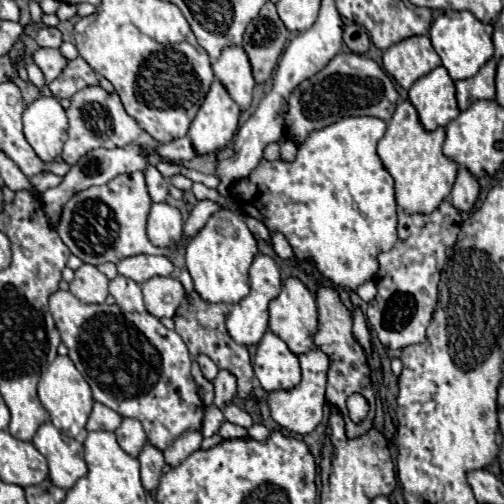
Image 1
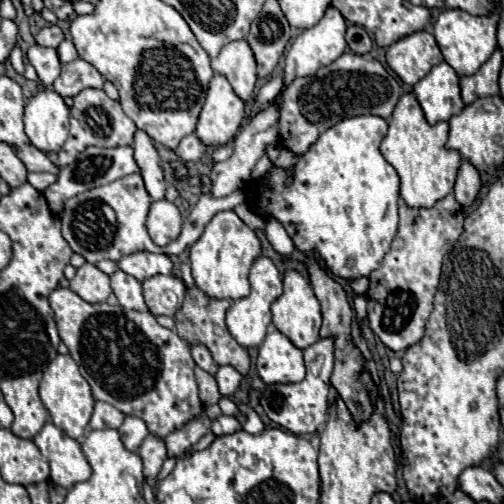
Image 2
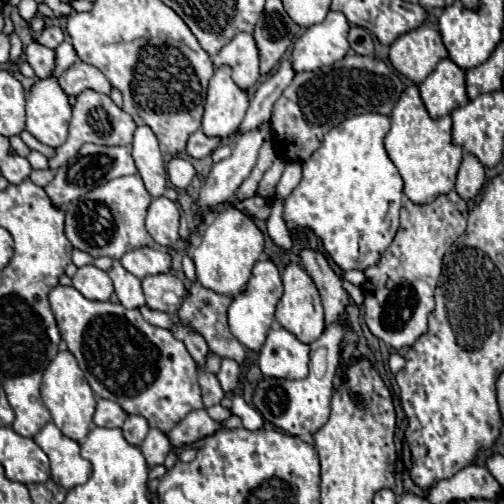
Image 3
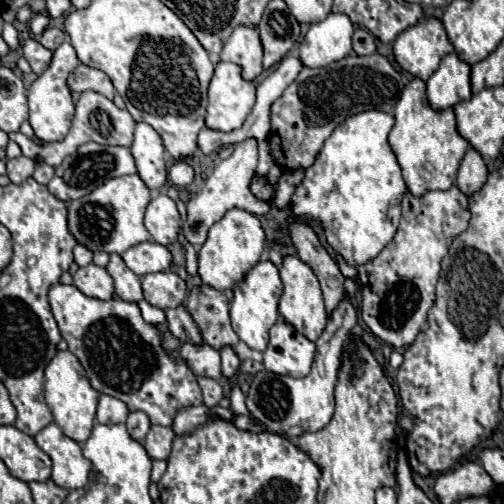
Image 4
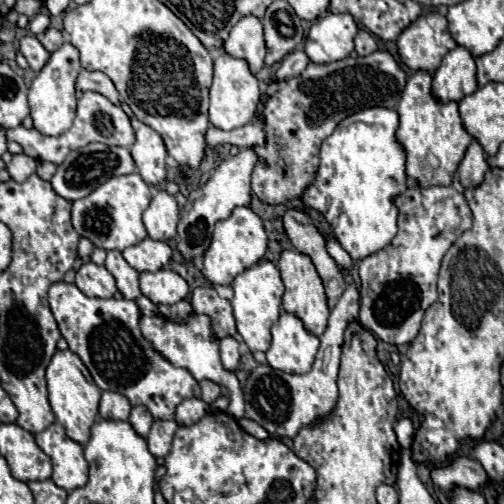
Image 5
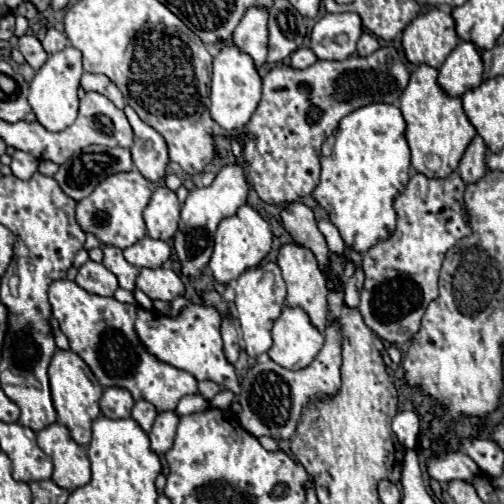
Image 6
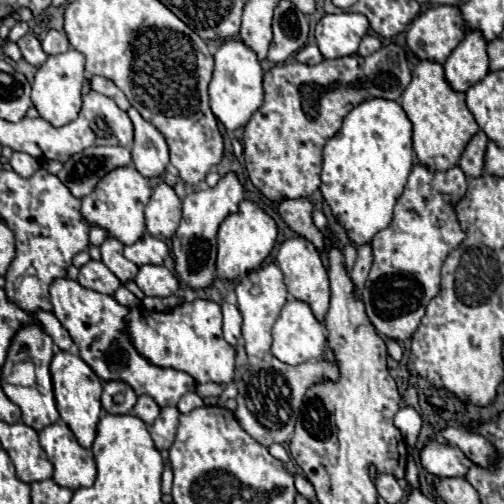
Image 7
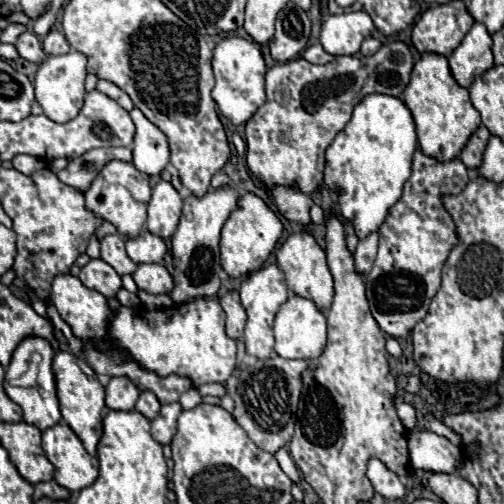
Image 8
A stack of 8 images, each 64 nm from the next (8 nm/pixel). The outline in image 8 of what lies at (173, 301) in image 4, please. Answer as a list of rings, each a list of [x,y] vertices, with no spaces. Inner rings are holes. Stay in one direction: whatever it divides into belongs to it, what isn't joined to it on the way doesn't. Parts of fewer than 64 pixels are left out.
[[[138,264],[132,278],[148,294],[170,294],[174,288],[174,280],[164,264]]]

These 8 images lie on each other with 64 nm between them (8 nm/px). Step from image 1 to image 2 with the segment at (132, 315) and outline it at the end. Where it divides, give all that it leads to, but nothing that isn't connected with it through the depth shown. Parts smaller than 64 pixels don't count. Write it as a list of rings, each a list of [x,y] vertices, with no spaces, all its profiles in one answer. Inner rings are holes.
[[[56,288],[48,300],[60,338],[68,346],[72,360],[78,364],[96,400],[112,404],[126,416],[142,418],[148,432],[160,436],[160,440],[168,432],[188,424],[192,416],[204,412],[188,342],[160,326],[150,312],[90,304],[68,288]]]

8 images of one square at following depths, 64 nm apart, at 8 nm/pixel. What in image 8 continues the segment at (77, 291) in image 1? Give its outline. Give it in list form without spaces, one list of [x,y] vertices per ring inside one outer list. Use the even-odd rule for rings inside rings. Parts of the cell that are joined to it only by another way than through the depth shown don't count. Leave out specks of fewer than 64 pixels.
[[[90,260],[82,270],[80,270],[80,282],[86,288],[98,290],[106,298],[114,298],[116,292],[122,288],[120,276],[114,272],[112,266],[108,266],[104,260]]]

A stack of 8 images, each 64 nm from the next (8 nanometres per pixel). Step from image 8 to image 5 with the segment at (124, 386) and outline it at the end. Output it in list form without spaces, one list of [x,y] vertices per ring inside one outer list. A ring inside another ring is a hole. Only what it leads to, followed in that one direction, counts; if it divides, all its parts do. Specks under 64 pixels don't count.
[[[102,392],[100,400],[100,418],[104,420],[128,420],[130,402],[116,392]]]

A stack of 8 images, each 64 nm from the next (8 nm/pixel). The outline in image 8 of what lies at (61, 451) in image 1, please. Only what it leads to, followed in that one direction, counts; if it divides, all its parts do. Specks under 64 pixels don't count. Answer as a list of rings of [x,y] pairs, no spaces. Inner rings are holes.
[[[66,422],[42,432],[42,448],[54,464],[54,480],[70,492],[78,492],[96,480],[96,460],[84,450],[80,438]]]

